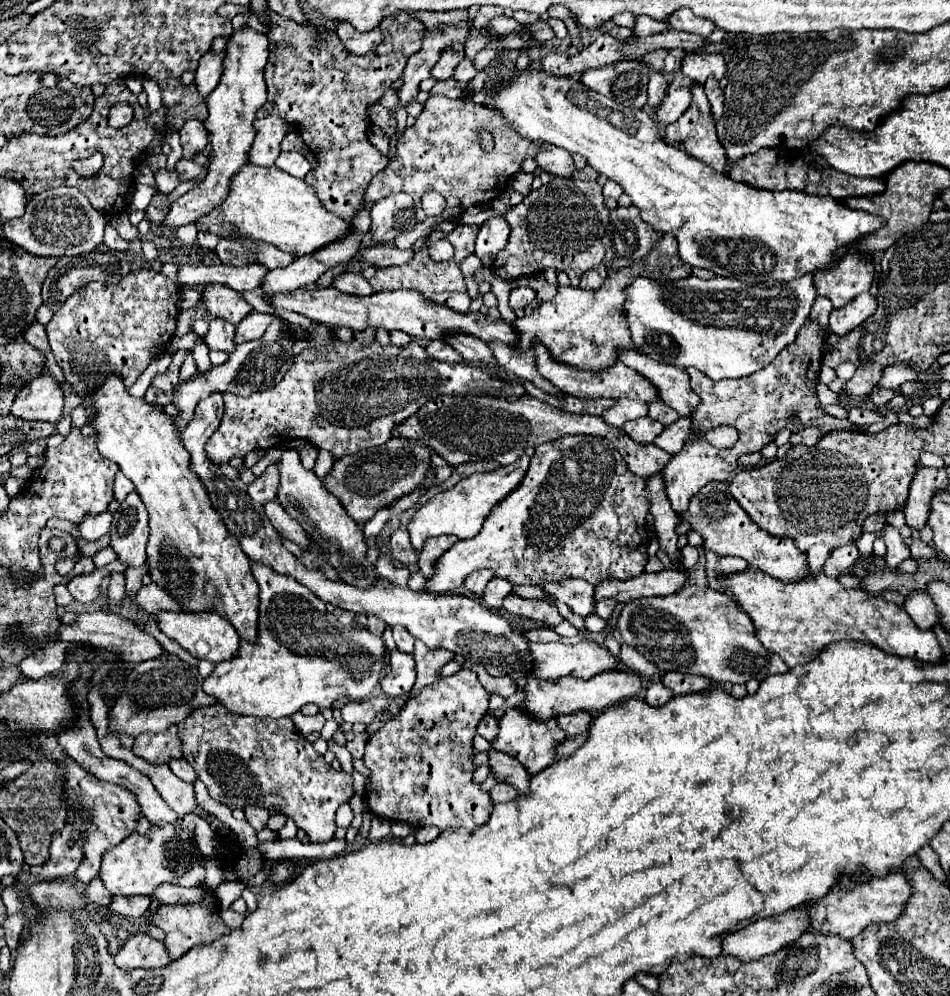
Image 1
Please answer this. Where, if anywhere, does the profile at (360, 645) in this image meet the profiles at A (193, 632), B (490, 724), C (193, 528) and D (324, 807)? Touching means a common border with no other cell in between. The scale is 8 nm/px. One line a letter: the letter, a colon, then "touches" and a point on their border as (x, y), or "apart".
A: touches (232, 657)
B: apart
C: touches (257, 606)
D: touches (249, 714)

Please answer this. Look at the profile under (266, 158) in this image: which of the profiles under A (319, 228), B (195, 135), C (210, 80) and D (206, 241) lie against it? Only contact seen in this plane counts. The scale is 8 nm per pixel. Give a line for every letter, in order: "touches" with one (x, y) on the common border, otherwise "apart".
A: touches (260, 165)
B: apart
C: apart
D: apart

